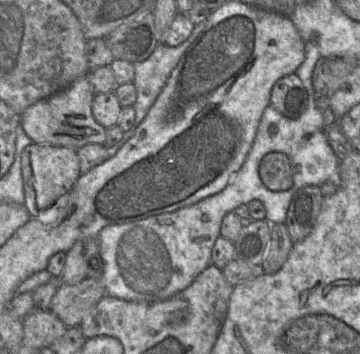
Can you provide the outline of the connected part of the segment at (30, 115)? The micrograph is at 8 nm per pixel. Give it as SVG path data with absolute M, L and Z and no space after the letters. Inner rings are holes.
M83 75L56 94L29 106L20 115L20 124L33 143L37 144L64 146L75 150L90 143L105 144L106 129L92 115L95 94L88 76Z

